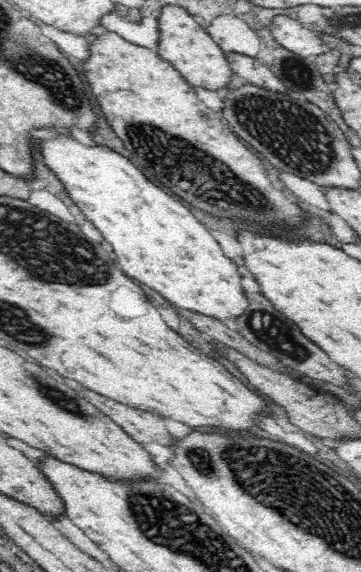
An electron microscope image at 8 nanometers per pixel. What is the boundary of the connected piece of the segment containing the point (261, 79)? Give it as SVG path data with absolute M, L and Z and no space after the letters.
M227 53L227 57L231 69L239 77L243 77L247 83L251 83L255 87L263 87L263 89L273 91L273 93L281 93L281 95L289 93L289 89L275 75L275 72L257 58L241 53Z

